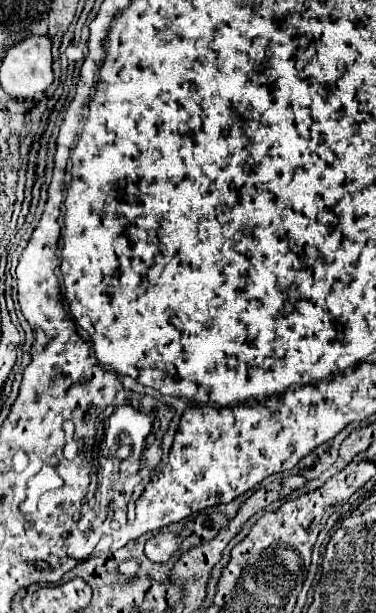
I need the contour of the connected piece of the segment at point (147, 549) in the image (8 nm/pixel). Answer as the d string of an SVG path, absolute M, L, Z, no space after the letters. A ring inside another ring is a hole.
M156 534L152 536L146 546L144 546L144 554L148 556L148 560L164 564L170 560L170 556L180 548L180 540L176 534Z

